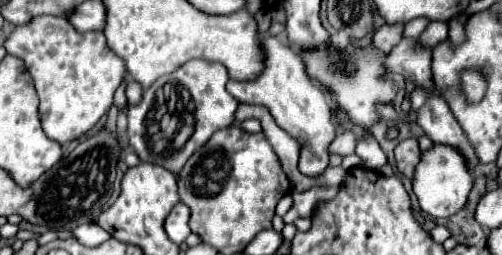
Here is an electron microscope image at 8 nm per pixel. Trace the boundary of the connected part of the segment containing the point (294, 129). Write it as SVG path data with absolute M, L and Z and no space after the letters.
M262 36L260 50L264 54L262 74L246 82L230 80L226 84L226 90L238 102L266 106L274 116L276 124L302 142L302 152L298 162L300 172L306 176L320 176L328 166L328 146L334 140L336 132L334 124L330 122L330 106L326 102L326 94L306 76L306 68L300 56L288 44L282 44L276 36Z

